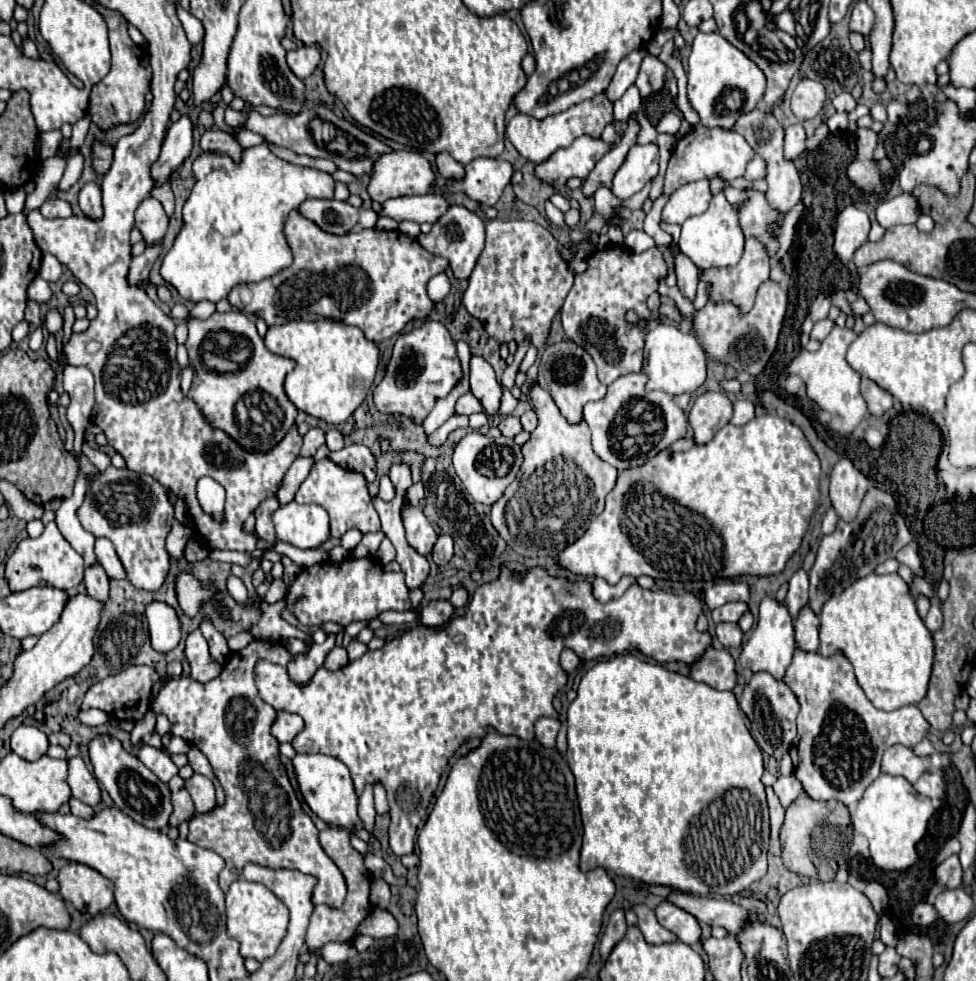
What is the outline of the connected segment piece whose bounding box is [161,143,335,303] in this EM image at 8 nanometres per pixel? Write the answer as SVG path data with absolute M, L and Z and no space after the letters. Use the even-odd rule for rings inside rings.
M267 143L243 149L241 161L233 161L225 153L201 153L193 161L195 185L183 205L183 227L175 237L171 251L163 259L161 275L187 301L213 301L227 297L239 283L255 283L287 269L293 263L293 253L283 233L289 211L297 209L307 199L333 199L335 181L329 173L313 167L293 165L271 153Z

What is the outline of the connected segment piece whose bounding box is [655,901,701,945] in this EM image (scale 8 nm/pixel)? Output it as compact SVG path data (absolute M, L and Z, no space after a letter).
M669 901L659 903L657 909L655 909L655 915L657 915L657 921L665 929L669 929L671 933L675 933L681 943L693 945L693 943L697 943L701 939L699 921L691 913L685 913L675 903L669 903Z

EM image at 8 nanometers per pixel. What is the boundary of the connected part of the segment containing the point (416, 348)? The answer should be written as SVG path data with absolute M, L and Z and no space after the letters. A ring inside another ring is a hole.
M425 319L421 327L399 335L393 347L391 361L387 365L387 373L373 391L373 401L381 413L405 415L415 425L421 425L423 419L431 413L435 401L447 397L461 381L461 377L461 361L447 327L441 321Z

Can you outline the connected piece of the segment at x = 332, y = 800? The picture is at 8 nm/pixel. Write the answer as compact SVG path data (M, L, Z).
M295 755L293 765L295 765L301 795L319 819L335 827L361 827L361 819L357 815L359 797L353 789L349 769L339 759L327 755Z

